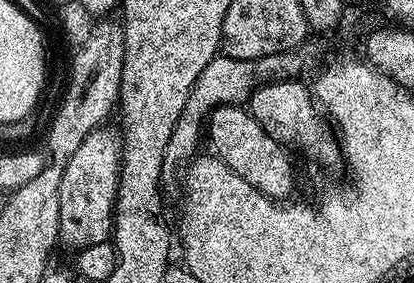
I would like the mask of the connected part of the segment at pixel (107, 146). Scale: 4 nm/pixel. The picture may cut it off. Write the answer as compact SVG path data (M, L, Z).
M106 129L93 130L62 166L58 236L73 248L107 241L112 234L120 190L121 147L119 137L117 139L112 131Z

